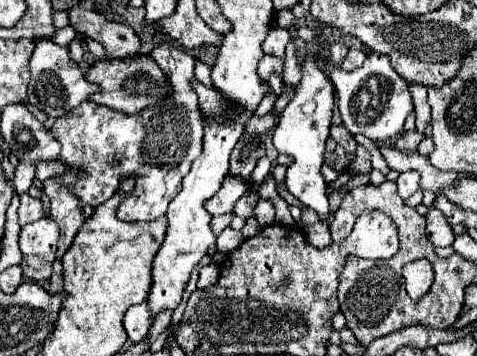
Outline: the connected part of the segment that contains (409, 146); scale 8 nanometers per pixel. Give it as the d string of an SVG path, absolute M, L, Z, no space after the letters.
M411 129L407 133L401 133L399 139L395 141L395 149L399 149L399 151L417 151L417 145L419 145L421 137L423 135L417 133L415 129Z

